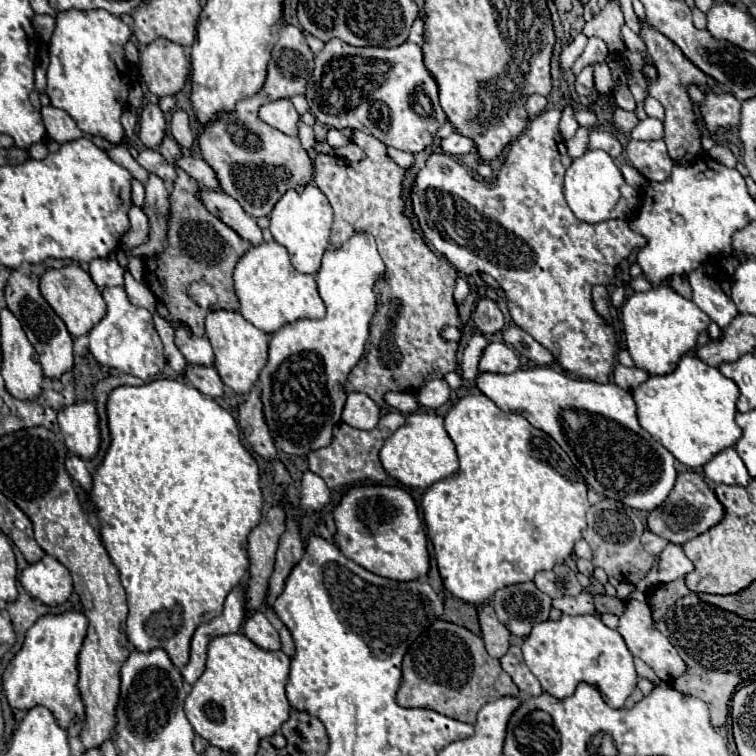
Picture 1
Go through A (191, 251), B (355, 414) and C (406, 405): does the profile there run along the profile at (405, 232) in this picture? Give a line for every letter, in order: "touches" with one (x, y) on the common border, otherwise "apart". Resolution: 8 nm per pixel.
A: apart
B: touches (367, 395)
C: touches (396, 391)

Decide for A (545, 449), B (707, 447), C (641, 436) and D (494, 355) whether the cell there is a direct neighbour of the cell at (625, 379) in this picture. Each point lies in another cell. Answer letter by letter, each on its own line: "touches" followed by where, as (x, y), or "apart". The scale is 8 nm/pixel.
A: apart
B: touches (640, 383)
C: touches (620, 387)
D: apart

